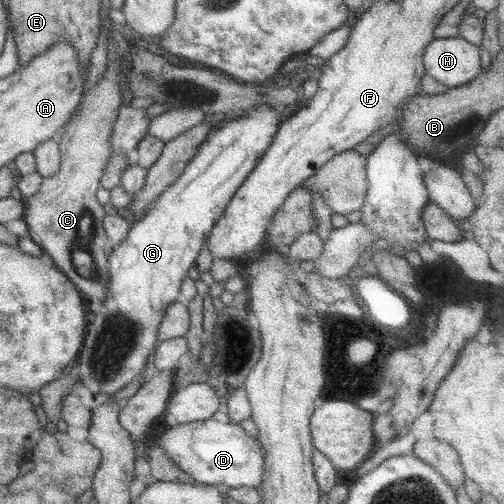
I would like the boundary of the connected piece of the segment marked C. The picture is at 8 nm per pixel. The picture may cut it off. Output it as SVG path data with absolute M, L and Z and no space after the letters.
M110 38L108 41L108 68L106 68L103 78L100 78L97 84L85 93L77 116L64 126L64 130L59 136L59 150L62 156L60 169L54 175L43 179L38 192L25 200L23 218L27 223L29 236L41 247L45 258L66 274L82 294L86 294L90 300L98 298L101 301L106 298L106 294L109 294L111 276L111 272L108 270L109 256L112 254L115 244L112 244L102 226L106 212L104 206L98 202L96 192L101 188L100 178L106 170L106 164L108 164L110 156L114 156L113 148L111 148L111 135L119 114L119 107L123 106L121 76L119 76L122 60L114 48L116 45Z

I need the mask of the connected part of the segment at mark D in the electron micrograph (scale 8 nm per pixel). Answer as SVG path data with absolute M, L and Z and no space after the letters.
M225 409L218 410L208 420L178 424L157 438L158 446L172 457L172 461L196 482L223 488L250 486L258 488L264 478L264 454L257 437L248 435L240 423L230 420Z

